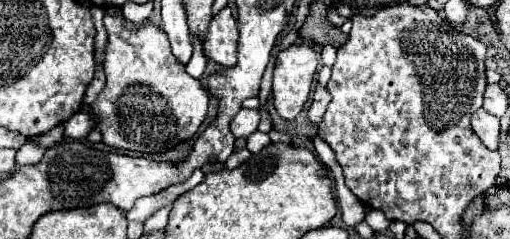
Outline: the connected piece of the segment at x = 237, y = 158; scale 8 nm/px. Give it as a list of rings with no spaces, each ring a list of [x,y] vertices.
[[[246,148],[233,152],[232,155],[226,159],[224,167],[226,167],[226,169],[236,169],[236,167],[240,167],[248,157],[251,157],[251,153]]]

